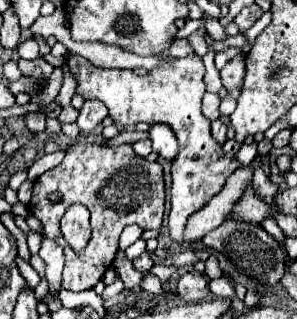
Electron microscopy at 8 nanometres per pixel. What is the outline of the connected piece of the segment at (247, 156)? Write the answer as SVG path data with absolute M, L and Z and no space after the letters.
M254 141L252 144L243 144L236 153L237 159L242 159L242 165L249 165L257 154L258 143Z

